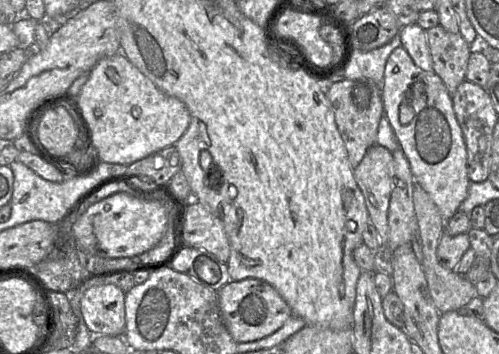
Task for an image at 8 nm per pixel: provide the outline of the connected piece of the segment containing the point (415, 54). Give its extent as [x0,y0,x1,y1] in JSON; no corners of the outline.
[400,23,433,72]

